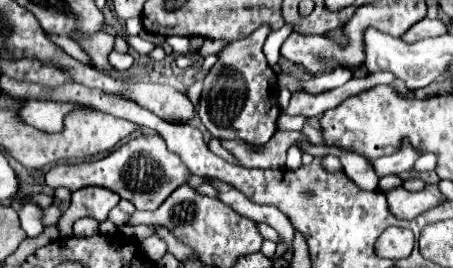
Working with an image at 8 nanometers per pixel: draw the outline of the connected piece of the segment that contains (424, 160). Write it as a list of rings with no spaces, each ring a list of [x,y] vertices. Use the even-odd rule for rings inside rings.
[[[432,153],[422,155],[422,157],[416,161],[416,165],[414,165],[416,171],[430,171],[430,169],[434,169],[434,167],[436,167],[436,155],[432,155]]]

